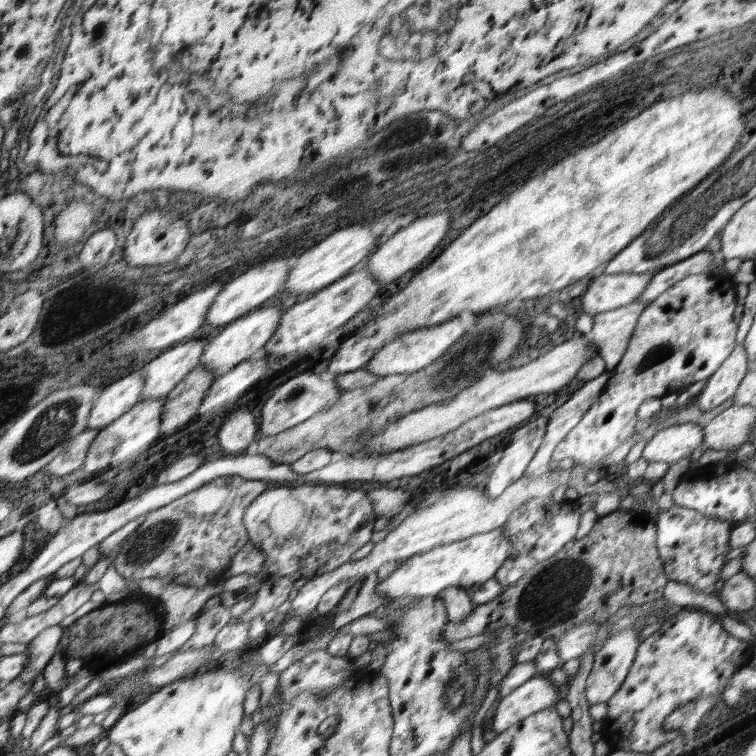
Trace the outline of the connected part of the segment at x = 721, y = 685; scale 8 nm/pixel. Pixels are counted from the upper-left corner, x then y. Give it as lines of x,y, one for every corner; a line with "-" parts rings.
684,609
675,615
672,615
670,620
666,620
666,622
664,622
655,633
652,633
651,636
641,642
640,646
638,646
638,652
636,652
636,658
634,658
634,662
628,672
628,675
626,676
626,679
622,682
620,689
618,689
618,691
613,695
613,698
606,702
608,711
607,716
603,720
602,733
606,742
608,742
609,752
611,753
614,751
625,750
637,753
652,753
656,750
656,748
662,746
662,744
666,744
666,742
670,742
674,740
674,738
678,738
678,731
665,732
663,730
662,725
664,724
666,717
680,706
685,706
685,704
690,702
690,700
706,698
706,696
718,696
720,692
724,692
729,680
741,668
748,666
748,660
750,660
750,658
752,658
752,646
750,646
748,642
744,642
744,639
738,640
738,638
730,636
730,634
722,628
722,624
720,624
720,622
714,622
714,620
712,620
712,616
710,616
710,614
702,614
702,610

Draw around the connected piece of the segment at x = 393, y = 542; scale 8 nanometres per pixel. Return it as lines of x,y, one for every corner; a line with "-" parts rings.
570,468
566,470
549,469
542,476
538,476
538,479
522,476
494,500
485,496
485,490
468,487
449,488
447,493
440,493
440,496
436,496
428,505
424,505
413,515
405,518
397,528
394,528
384,539
376,543
364,558
344,563
332,572
326,572
307,581
293,598
289,609
290,614
300,616
308,625
314,619
313,615
321,596
338,582
343,580
347,580
349,583
354,582
358,578
368,576
371,572
377,572
383,564
392,560
406,559
418,553
428,552
431,548
502,527
510,513
513,513
513,510
516,510
520,504
524,504
534,497
550,496
561,486
568,488
571,473

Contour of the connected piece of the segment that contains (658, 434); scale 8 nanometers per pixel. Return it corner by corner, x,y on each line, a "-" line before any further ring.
687,422
679,425
671,425
662,430
656,430
656,432
648,437
649,443
647,443
642,451
641,457
645,458
649,464
653,462
670,462
676,463
683,458
686,458
689,454
694,453
698,448
704,446
704,435
702,432
702,426
698,423

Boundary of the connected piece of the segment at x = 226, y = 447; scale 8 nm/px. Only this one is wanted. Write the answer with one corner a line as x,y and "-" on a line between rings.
246,410
232,411
218,431
220,450
228,455
245,454
247,448
260,437
256,417

